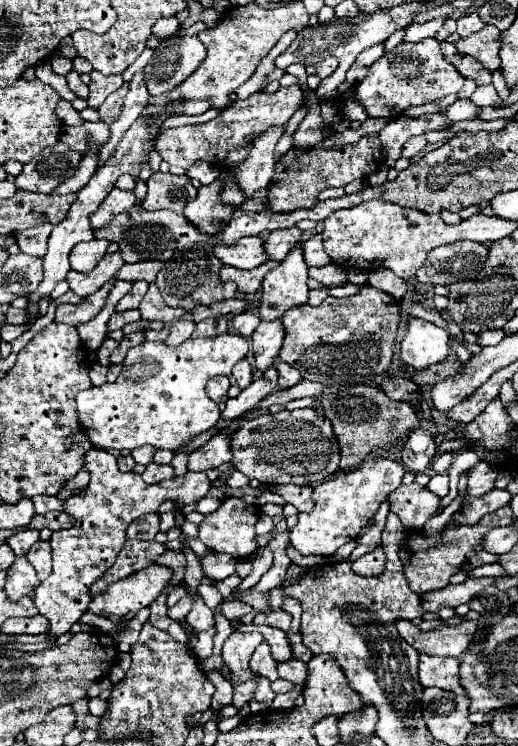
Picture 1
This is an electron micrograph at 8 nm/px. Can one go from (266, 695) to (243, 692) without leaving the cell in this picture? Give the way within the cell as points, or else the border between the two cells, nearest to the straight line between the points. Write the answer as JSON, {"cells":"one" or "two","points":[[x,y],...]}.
{"cells":"two","points":[[254,698],[254,689],[258,686],[259,677]]}

